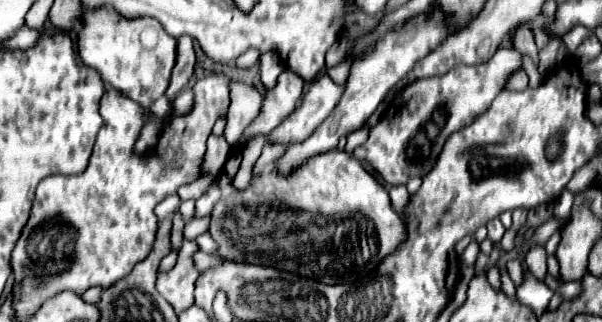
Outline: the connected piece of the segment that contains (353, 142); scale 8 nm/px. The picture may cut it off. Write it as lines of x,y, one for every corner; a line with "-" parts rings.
363,127
363,129
359,129
359,131
353,131
353,133
347,137
345,151
347,151
347,153
353,153
353,149
359,147
359,145
369,137
369,129
371,129
371,127

